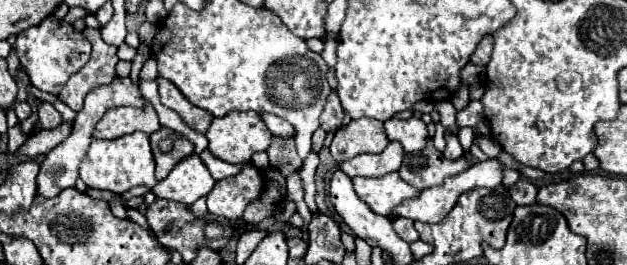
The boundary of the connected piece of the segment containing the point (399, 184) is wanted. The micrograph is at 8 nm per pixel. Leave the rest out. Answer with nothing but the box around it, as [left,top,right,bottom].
[353,173,419,215]

